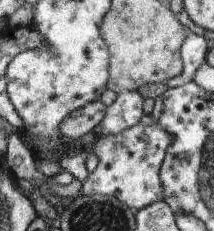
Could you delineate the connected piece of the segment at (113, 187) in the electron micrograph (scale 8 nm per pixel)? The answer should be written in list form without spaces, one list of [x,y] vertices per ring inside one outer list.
[[[139,123],[123,130],[117,136],[98,138],[93,146],[92,154],[99,158],[99,164],[83,182],[83,194],[112,196],[124,201],[126,205],[132,206],[137,211],[151,206],[155,202],[163,201],[164,192],[160,168],[163,166],[165,152],[172,142],[171,134],[165,132],[158,123],[152,126]]]

